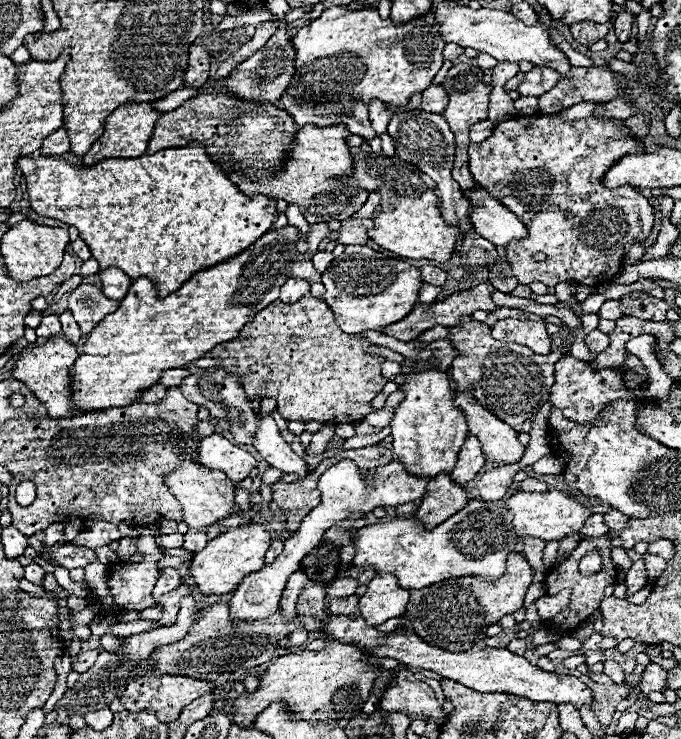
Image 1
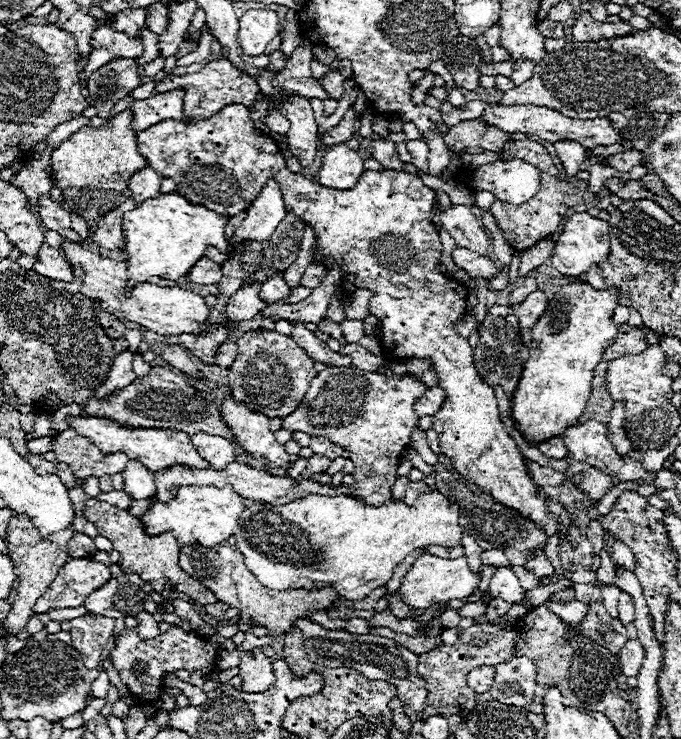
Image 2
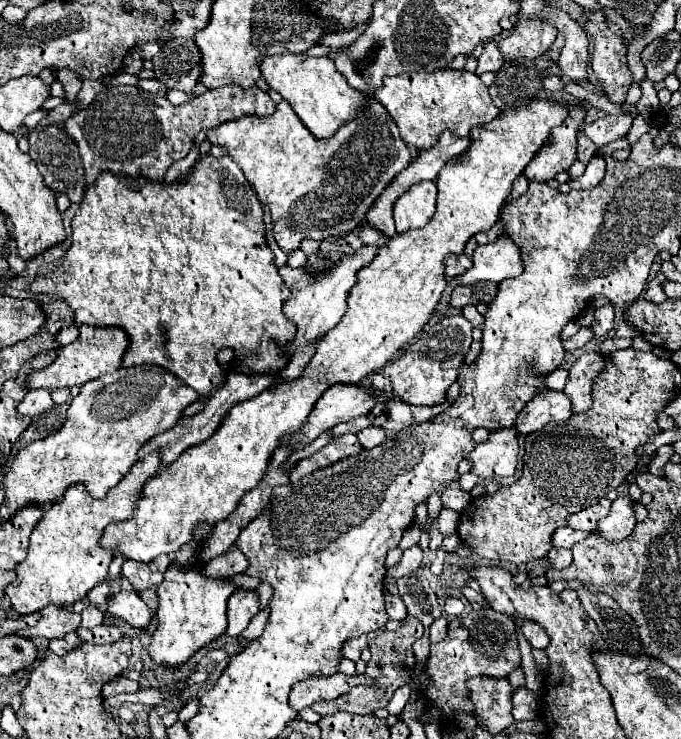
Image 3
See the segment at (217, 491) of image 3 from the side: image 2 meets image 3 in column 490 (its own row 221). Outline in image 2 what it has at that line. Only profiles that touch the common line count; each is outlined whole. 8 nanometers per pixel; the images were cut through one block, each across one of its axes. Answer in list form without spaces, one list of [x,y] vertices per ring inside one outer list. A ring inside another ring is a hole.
[[[160,194],[154,200],[138,204],[122,218],[122,230],[126,236],[126,246],[122,256],[126,260],[128,280],[126,296],[130,296],[130,286],[146,282],[152,276],[178,280],[188,274],[188,270],[204,256],[206,246],[216,246],[222,254],[228,252],[228,240],[224,236],[224,226],[228,218],[206,210],[204,206],[190,204],[180,194]]]

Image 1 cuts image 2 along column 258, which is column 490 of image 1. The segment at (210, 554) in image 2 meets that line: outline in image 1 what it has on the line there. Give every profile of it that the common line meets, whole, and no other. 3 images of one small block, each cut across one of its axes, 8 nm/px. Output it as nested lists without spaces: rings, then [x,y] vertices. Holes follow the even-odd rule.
[[[510,554],[506,562],[506,574],[496,582],[484,582],[474,576],[448,578],[422,590],[410,590],[410,602],[406,618],[412,622],[414,632],[430,646],[438,646],[450,652],[466,652],[476,642],[486,638],[486,630],[502,616],[514,614],[522,608],[526,590],[532,582],[532,568],[520,554]]]

